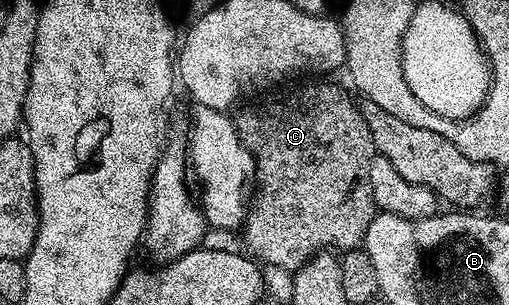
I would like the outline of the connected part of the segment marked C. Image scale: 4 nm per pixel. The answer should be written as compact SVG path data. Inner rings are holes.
M304 85L301 89L294 90L289 97L282 98L281 101L264 101L261 105L248 105L240 114L235 114L234 120L241 141L256 160L254 196L251 198L248 216L244 218L242 226L243 244L245 241L252 248L250 253L253 258L261 262L268 261L264 263L277 269L295 271L318 253L328 250L347 251L363 246L366 231L378 212L374 203L374 191L370 191L370 163L378 154L374 147L374 139L370 139L370 127L366 127L366 119L362 119L360 106L355 100L352 102L336 85Z

